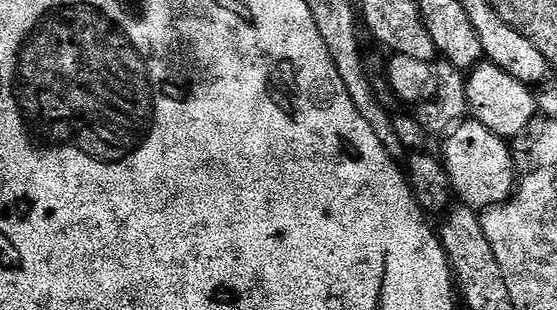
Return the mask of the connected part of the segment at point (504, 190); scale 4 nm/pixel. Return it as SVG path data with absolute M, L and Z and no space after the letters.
M467 119L464 125L457 126L443 145L441 160L447 168L454 196L476 211L508 201L517 188L512 146L480 121Z

